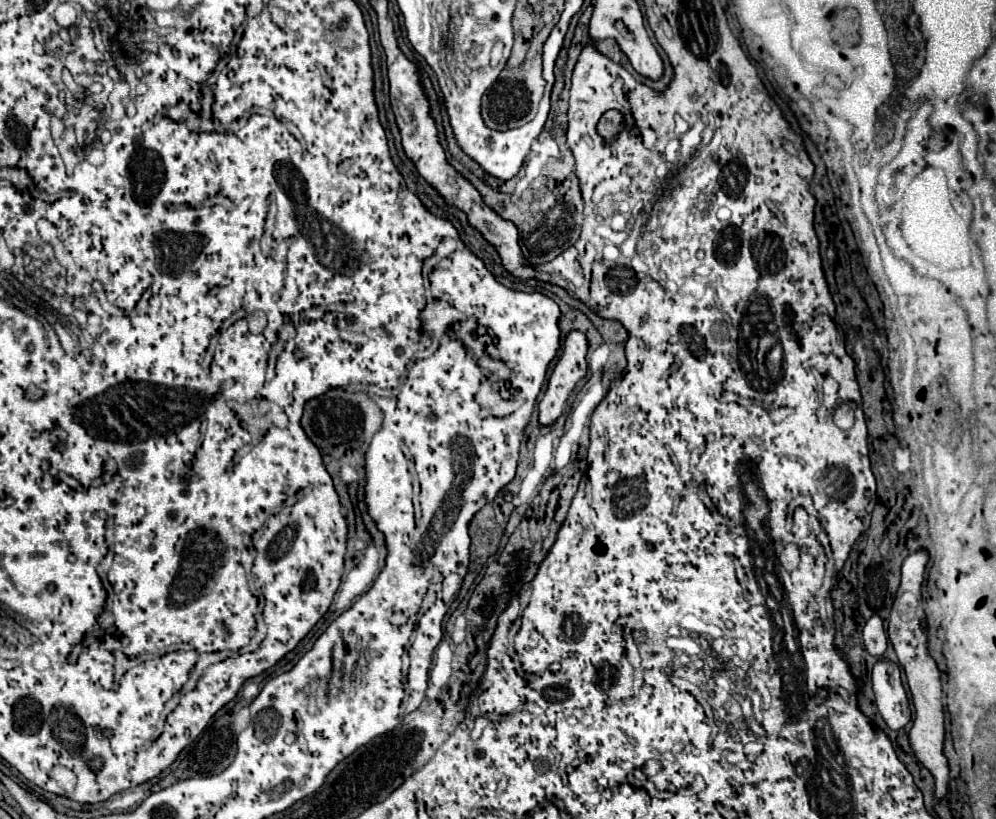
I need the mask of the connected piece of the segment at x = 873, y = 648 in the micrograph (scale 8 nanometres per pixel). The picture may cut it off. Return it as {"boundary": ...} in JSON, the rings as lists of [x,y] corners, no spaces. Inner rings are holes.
{"boundary":[[[879,616],[867,620],[863,628],[863,642],[871,656],[881,656],[887,650],[887,634],[883,628],[883,620]]]}

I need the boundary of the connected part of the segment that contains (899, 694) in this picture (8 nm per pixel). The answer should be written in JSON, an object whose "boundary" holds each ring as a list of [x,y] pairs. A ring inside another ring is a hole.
{"boundary":[[[879,660],[877,668],[873,668],[871,680],[879,714],[883,716],[887,726],[891,730],[905,728],[911,720],[911,708],[901,682],[901,668],[893,662]]]}

